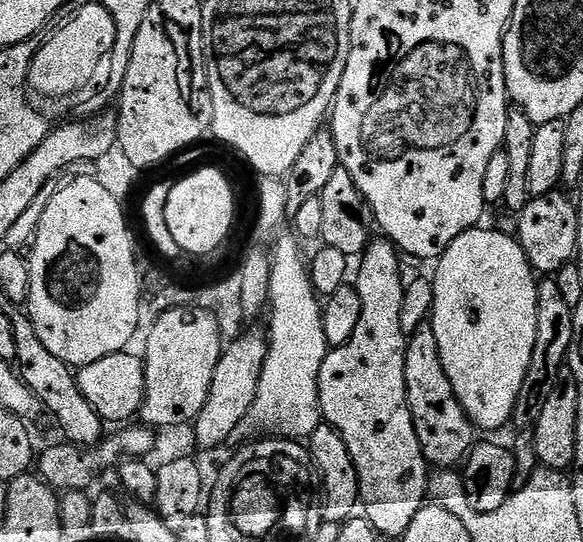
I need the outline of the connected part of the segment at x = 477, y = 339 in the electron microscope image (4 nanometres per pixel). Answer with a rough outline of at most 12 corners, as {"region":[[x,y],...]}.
{"region":[[519,239],[435,264],[430,325],[479,430],[512,423],[538,333]]}

